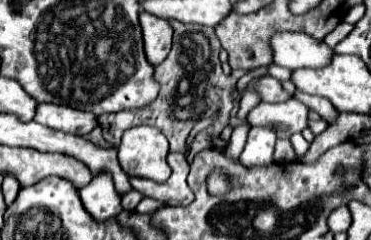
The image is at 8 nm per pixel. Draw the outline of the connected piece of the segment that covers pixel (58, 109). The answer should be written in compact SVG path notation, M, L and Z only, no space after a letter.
M38 104L34 120L52 130L62 130L78 136L88 134L98 124L94 114L80 112L68 106L58 106L58 104Z

